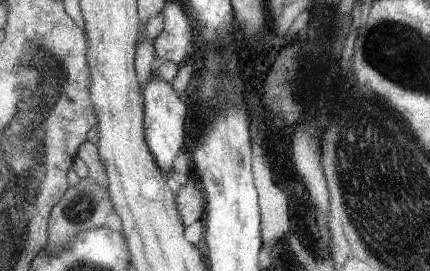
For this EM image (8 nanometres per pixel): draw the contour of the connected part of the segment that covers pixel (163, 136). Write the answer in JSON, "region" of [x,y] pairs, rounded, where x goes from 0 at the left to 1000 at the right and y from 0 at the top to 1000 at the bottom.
{"region":[[[356,277],[344,314],[335,328],[335,369],[340,406],[340,506],[347,546],[363,583],[365,605],[377,631],[393,649],[391,631],[402,627],[407,583],[416,561],[426,561],[430,539],[428,472],[435,454],[440,399],[423,369],[423,354],[412,347],[398,299],[374,295],[370,280]]]}

